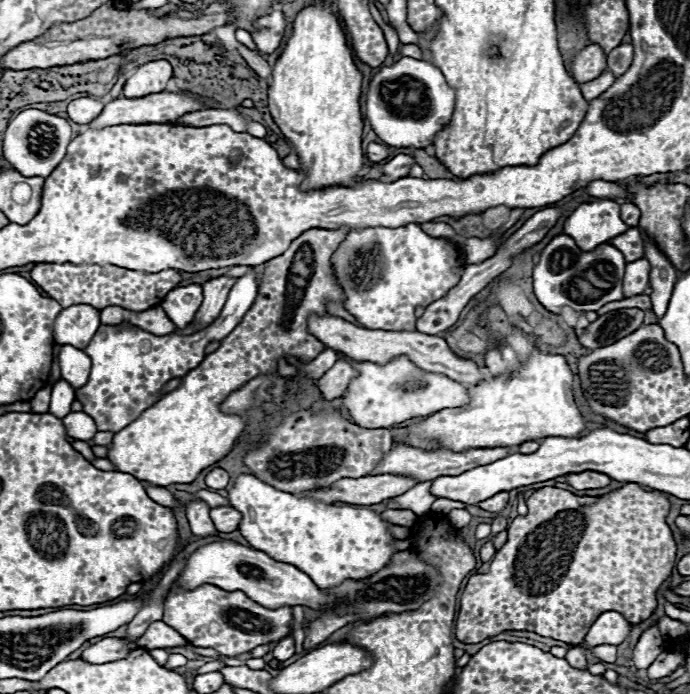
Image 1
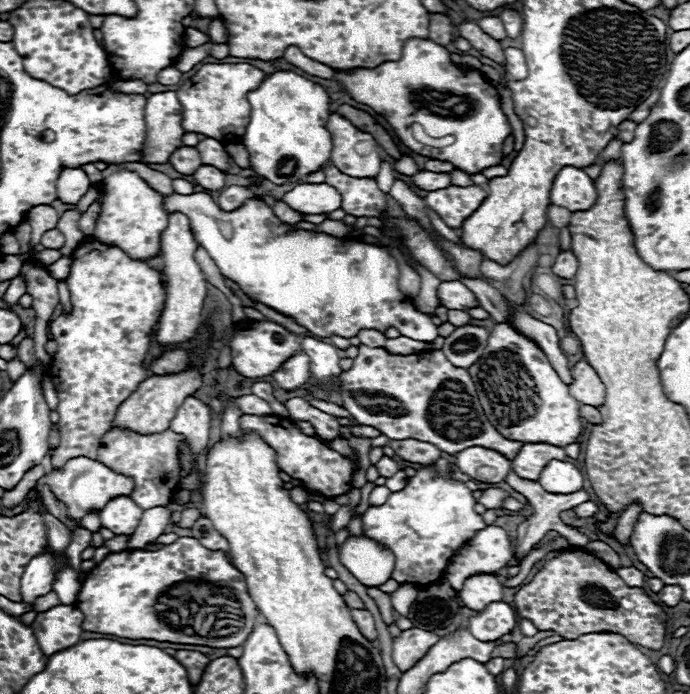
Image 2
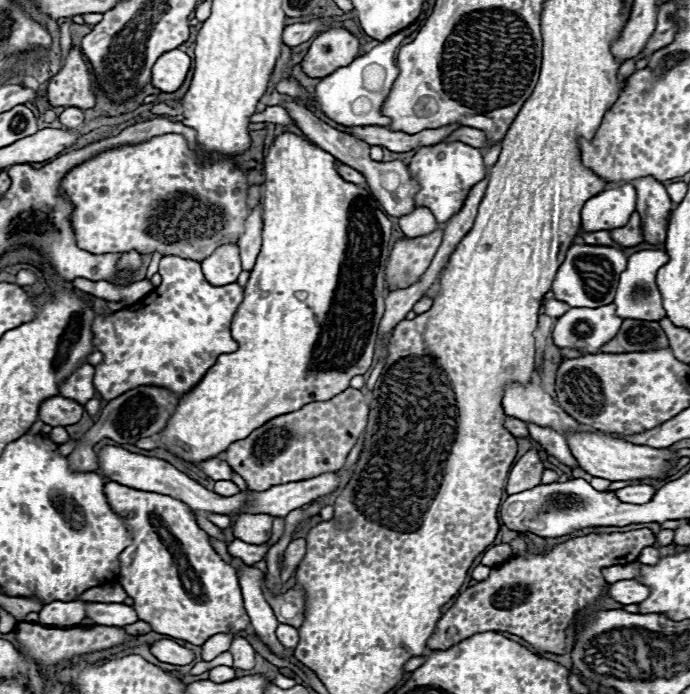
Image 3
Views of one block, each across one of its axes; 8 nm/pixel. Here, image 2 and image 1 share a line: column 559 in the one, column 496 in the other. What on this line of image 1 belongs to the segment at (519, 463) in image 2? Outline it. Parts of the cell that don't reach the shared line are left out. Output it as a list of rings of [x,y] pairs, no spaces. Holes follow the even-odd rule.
[[[396,444],[384,458],[382,462],[374,468],[372,474],[408,474],[416,480],[432,480],[438,478],[440,474],[462,474],[464,470],[472,470],[472,466],[484,466],[484,462],[494,462],[496,458],[504,458],[510,454],[508,446],[496,446],[496,448],[472,448],[468,452],[450,452],[450,450],[438,450],[438,452],[422,452],[418,448],[410,446],[400,446]]]

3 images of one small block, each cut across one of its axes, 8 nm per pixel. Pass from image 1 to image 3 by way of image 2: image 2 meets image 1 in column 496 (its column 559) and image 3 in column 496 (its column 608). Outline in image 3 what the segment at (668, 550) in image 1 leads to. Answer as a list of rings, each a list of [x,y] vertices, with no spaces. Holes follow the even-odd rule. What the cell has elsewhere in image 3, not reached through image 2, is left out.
[[[648,528],[616,532],[616,534],[588,534],[572,538],[564,544],[550,546],[544,554],[528,546],[530,556],[514,556],[492,568],[488,580],[462,592],[454,606],[450,606],[428,638],[428,648],[446,650],[480,632],[510,632],[524,638],[536,650],[550,654],[566,652],[566,630],[572,626],[576,612],[594,604],[606,592],[602,568],[614,564],[630,564],[640,556],[640,550],[654,546],[654,534]]]

